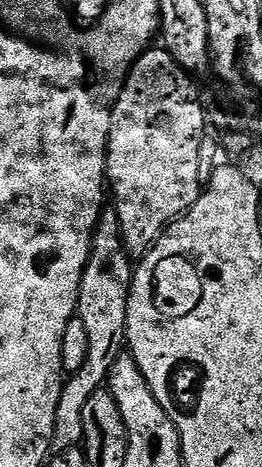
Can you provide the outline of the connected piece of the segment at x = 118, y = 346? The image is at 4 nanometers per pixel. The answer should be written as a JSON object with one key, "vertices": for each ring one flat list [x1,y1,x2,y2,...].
{"vertices":[[102,211,93,232,93,249,81,275,76,315,87,326,87,358,77,372,62,383,59,406,55,410,53,448,77,450,85,443,83,410,96,392,106,387,111,366,127,348,127,306,129,291,133,285,135,271,131,253,125,248,125,236,121,232,121,218,116,211]]}

